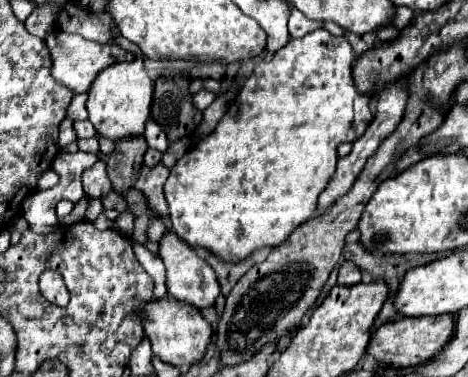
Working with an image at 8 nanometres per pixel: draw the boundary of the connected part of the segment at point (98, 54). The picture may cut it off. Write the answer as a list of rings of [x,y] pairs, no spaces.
[[[53,32],[45,38],[45,46],[49,48],[51,54],[51,76],[61,82],[63,86],[67,86],[69,90],[73,90],[75,94],[79,92],[87,92],[89,84],[95,80],[97,72],[101,72],[103,68],[107,68],[107,64],[115,64],[115,62],[123,62],[123,60],[135,60],[135,54],[123,50],[117,44],[99,44],[93,40],[85,40],[83,36],[77,34],[67,34],[67,32]]]

